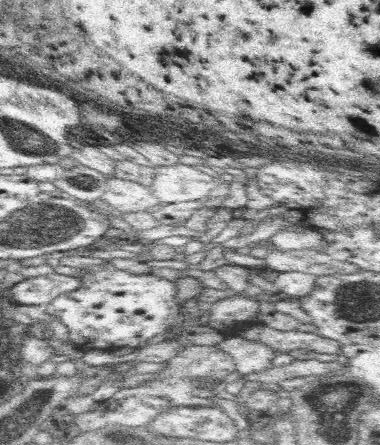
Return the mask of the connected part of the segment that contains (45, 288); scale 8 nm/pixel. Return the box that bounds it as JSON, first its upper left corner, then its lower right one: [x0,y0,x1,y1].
[12,274,80,306]

